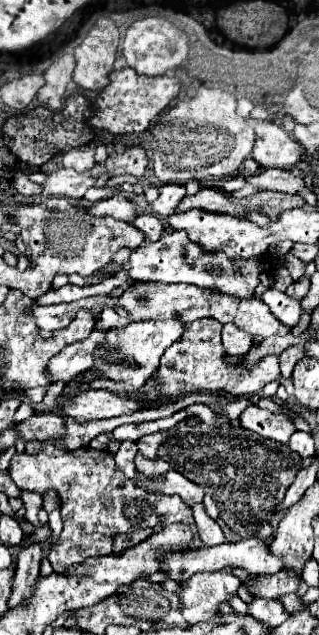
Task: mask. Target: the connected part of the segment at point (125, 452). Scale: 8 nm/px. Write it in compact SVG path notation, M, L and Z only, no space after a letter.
M126 440L120 444L120 450L116 452L116 460L118 460L118 468L124 470L124 474L132 480L132 482L138 482L138 468L134 466L134 452L136 452L136 446L134 442Z

